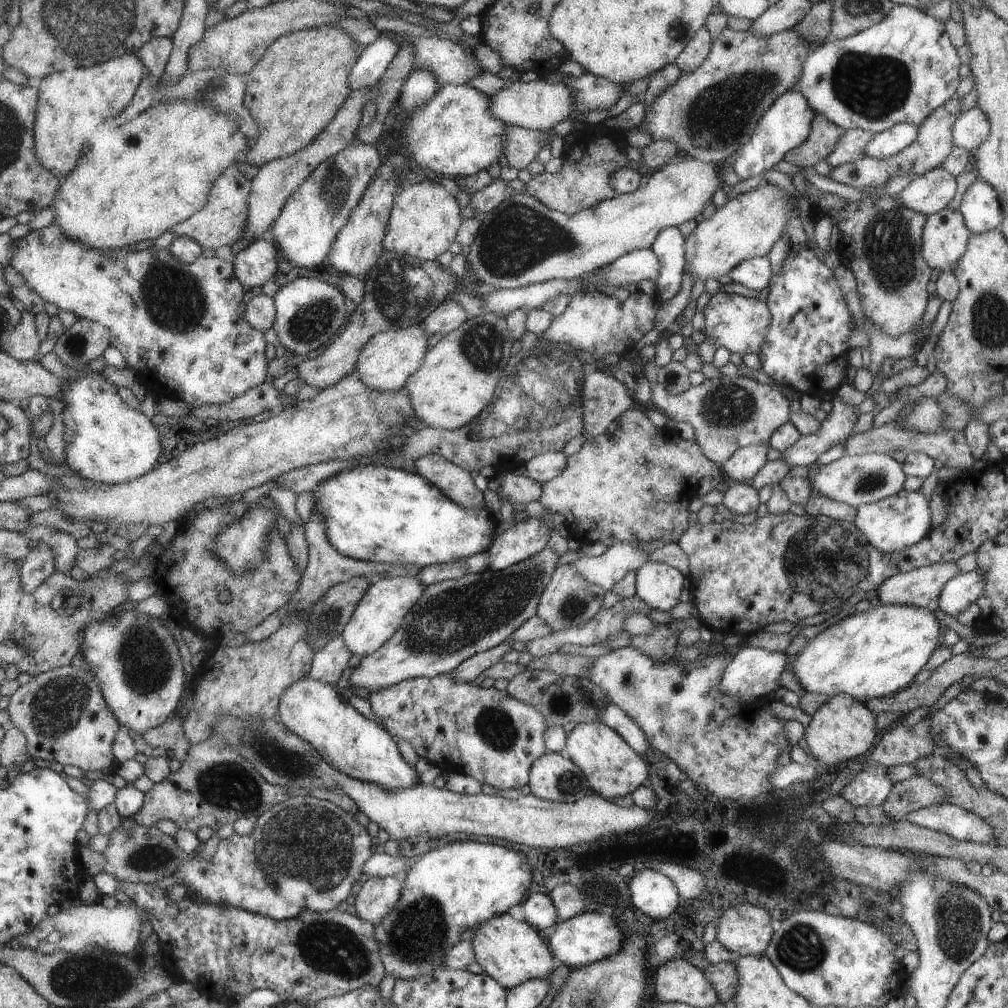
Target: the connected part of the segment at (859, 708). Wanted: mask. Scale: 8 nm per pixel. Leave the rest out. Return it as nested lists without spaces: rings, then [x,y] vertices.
[[[834,695],[827,698],[826,704],[811,716],[811,721],[804,729],[802,738],[807,743],[810,757],[823,767],[835,768],[845,764],[847,760],[864,755],[871,748],[877,736],[873,722],[875,722],[875,716],[864,704],[859,704],[858,701],[846,695]]]

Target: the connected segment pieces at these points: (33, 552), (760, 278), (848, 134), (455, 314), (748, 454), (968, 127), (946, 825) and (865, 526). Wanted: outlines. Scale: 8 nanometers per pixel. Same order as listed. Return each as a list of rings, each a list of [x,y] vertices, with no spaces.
[[[42,539],[34,542],[28,556],[23,560],[22,584],[27,593],[33,593],[43,582],[56,574],[56,553]]]
[[[750,257],[736,265],[727,276],[733,283],[761,291],[770,285],[772,273],[766,257]]]
[[[859,128],[848,129],[838,139],[834,150],[824,160],[833,168],[865,156],[862,149],[873,135],[873,133]]]
[[[453,301],[441,302],[432,312],[422,319],[418,328],[427,335],[448,334],[454,330],[462,321],[465,321],[470,315]]]
[[[746,445],[737,449],[730,458],[723,462],[722,474],[737,483],[749,482],[750,479],[766,464],[767,445]]]
[[[975,106],[965,112],[961,111],[957,116],[951,128],[951,141],[954,147],[960,147],[972,153],[986,141],[989,133],[989,120]]]
[[[946,802],[907,812],[902,820],[959,841],[995,845],[994,831],[983,820]]]
[[[905,492],[887,496],[882,500],[856,507],[857,516],[853,522],[858,532],[871,547],[881,553],[895,553],[905,551],[912,545],[922,541],[925,532],[929,532],[929,504],[921,492]]]

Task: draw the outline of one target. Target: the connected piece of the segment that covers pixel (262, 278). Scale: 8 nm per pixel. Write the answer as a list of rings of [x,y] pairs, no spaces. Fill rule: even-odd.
[[[254,239],[233,256],[233,272],[239,283],[248,290],[261,287],[275,274],[275,250],[273,244]]]

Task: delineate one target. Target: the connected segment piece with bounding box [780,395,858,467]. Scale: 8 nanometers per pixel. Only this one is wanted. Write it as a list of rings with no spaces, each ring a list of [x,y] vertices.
[[[833,395],[831,402],[831,411],[821,422],[818,432],[801,435],[792,446],[781,452],[780,460],[786,466],[811,465],[827,449],[851,436],[858,416],[856,406],[844,404],[836,395]]]

